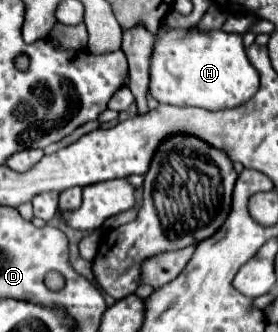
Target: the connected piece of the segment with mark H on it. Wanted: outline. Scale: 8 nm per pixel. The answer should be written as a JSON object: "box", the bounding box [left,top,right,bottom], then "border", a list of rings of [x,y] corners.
{"box":[149,30,259,110],"border":[[[169,30],[153,50],[149,90],[159,104],[221,110],[247,102],[259,90],[259,72],[247,58],[241,34]]]}

